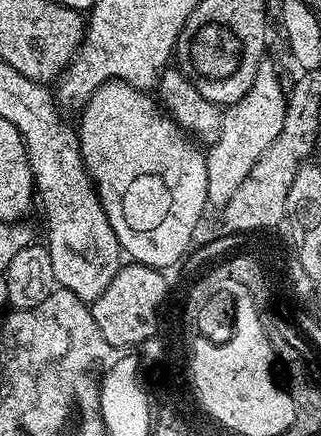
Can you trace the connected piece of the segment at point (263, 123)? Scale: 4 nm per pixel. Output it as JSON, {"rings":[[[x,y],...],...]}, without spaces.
{"rings":[[[269,62],[258,67],[254,82],[250,89],[234,104],[228,105],[221,114],[219,138],[214,144],[208,145],[205,152],[207,164],[207,200],[210,205],[224,206],[239,190],[243,178],[251,174],[255,162],[275,142],[279,130],[283,130],[285,102],[287,99],[286,85],[281,85],[281,76],[277,68]]]}

